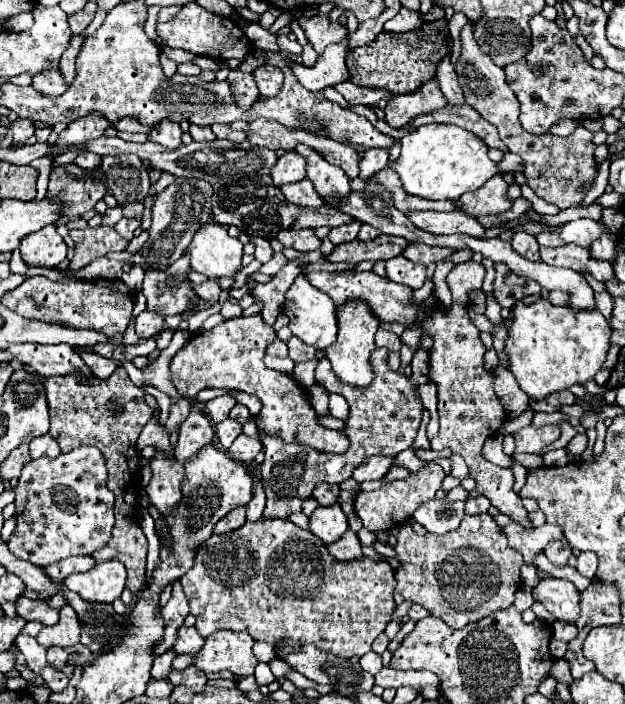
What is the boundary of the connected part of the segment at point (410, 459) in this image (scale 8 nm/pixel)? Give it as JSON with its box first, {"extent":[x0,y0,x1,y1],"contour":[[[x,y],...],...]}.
{"extent":[396,449,424,471],"contour":[[[406,449],[406,451],[396,455],[396,465],[402,465],[402,467],[406,467],[410,471],[418,471],[424,465],[424,461],[416,457],[414,449]]]}

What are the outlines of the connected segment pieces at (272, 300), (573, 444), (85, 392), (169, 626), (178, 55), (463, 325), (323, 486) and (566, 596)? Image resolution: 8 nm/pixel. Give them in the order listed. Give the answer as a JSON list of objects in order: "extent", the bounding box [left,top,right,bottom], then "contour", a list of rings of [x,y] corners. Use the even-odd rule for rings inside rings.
[{"extent":[229,259,304,325],"contour":[[[292,259],[288,261],[268,283],[258,283],[258,285],[244,285],[242,288],[232,289],[229,295],[237,300],[241,299],[241,294],[245,291],[252,293],[258,301],[262,301],[264,309],[262,309],[262,319],[266,325],[274,325],[276,317],[282,311],[284,305],[284,293],[288,291],[288,287],[294,283],[294,279],[302,273],[304,261],[300,259]]]},{"extent":[568,433,588,455],"contour":[[[582,433],[582,435],[576,435],[570,443],[568,443],[568,451],[572,453],[572,455],[580,455],[584,449],[586,449],[586,445],[588,445],[588,437]]]},{"extent":[44,367,152,595],"contour":[[[118,367],[106,381],[94,377],[92,385],[80,385],[78,377],[48,377],[44,387],[50,409],[50,435],[58,441],[62,453],[68,453],[70,449],[80,445],[94,445],[106,459],[108,489],[116,495],[116,525],[108,545],[98,549],[98,553],[92,553],[92,557],[96,561],[118,559],[120,563],[124,563],[128,571],[126,587],[136,595],[144,587],[146,571],[146,537],[136,523],[136,493],[140,489],[140,457],[136,451],[136,439],[142,431],[142,425],[152,417],[152,409],[144,401],[144,391],[130,381],[124,367]],[[112,399],[124,405],[124,411],[110,413],[108,407]]]},{"extent":[154,581,190,657],"contour":[[[176,581],[174,583],[174,589],[172,589],[172,599],[162,609],[162,617],[164,617],[166,629],[164,629],[164,639],[160,641],[160,645],[154,647],[154,655],[156,657],[160,657],[164,653],[164,649],[170,649],[174,645],[174,635],[176,635],[178,627],[184,623],[184,619],[186,619],[186,615],[189,613],[190,607],[188,599],[184,597],[180,583]]]},{"extent":[162,47,196,63],"contour":[[[162,47],[162,53],[168,55],[170,59],[174,59],[176,63],[182,63],[182,61],[192,61],[196,55],[194,53],[186,53],[186,51],[180,51],[180,49],[168,49],[168,47]]]},{"extent":[422,261,532,529],"contour":[[[466,261],[456,265],[446,279],[452,291],[452,309],[444,313],[442,309],[436,307],[428,311],[428,317],[422,323],[422,329],[434,337],[434,345],[430,349],[430,361],[428,361],[430,365],[428,379],[438,387],[438,415],[440,415],[440,431],[430,441],[430,445],[432,449],[448,447],[452,453],[458,453],[470,467],[470,477],[474,477],[474,481],[478,483],[476,489],[484,493],[500,513],[512,517],[512,521],[522,525],[524,529],[530,529],[532,523],[528,519],[528,511],[524,509],[520,495],[512,491],[512,485],[514,485],[512,471],[492,465],[482,457],[484,441],[498,433],[506,417],[504,407],[500,405],[494,393],[494,375],[484,369],[486,347],[480,341],[480,331],[474,327],[466,311],[468,291],[480,289],[484,275],[486,275],[486,269],[482,267],[482,263]]]},{"extent":[312,483,340,505],"contour":[[[318,483],[312,491],[312,499],[316,499],[320,505],[334,505],[338,499],[340,487],[338,485],[328,485],[328,483]]]},{"extent":[532,577,580,623],"contour":[[[544,577],[532,587],[534,601],[542,603],[556,619],[574,623],[578,619],[578,597],[580,593],[570,581]]]}]

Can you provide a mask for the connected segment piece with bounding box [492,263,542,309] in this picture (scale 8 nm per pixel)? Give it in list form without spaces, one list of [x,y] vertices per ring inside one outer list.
[[[496,263],[496,279],[494,279],[494,297],[500,307],[514,307],[516,301],[528,297],[528,295],[538,295],[540,285],[536,281],[530,281],[526,277],[520,277],[512,273],[504,263]]]

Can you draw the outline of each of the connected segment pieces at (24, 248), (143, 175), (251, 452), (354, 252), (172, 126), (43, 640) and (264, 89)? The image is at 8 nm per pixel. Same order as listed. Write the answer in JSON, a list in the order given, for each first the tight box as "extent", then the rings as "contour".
[{"extent":[20,225,66,267],"contour":[[[46,225],[20,241],[22,259],[26,265],[58,267],[66,259],[66,243],[54,225]]]},{"extent":[100,155,150,205],"contour":[[[104,155],[100,167],[104,171],[106,187],[112,191],[120,205],[130,201],[144,201],[150,189],[150,179],[138,155]]]},{"extent":[228,433,262,463],"contour":[[[242,433],[242,435],[232,443],[232,447],[228,449],[228,455],[230,455],[232,459],[236,459],[236,461],[250,463],[250,461],[254,461],[254,457],[256,457],[260,451],[262,451],[260,439],[248,437],[248,435]]]},{"extent":[326,235,408,261],"contour":[[[380,235],[372,241],[350,241],[346,245],[336,245],[334,251],[326,257],[326,261],[388,261],[396,255],[400,255],[406,249],[408,241],[402,237],[392,235]]]},{"extent":[148,119,182,149],"contour":[[[162,119],[148,133],[148,141],[158,143],[158,145],[168,147],[168,149],[176,149],[180,145],[180,137],[182,137],[180,125],[174,123],[174,121],[170,121],[170,119]]]},{"extent":[38,605,80,647],"contour":[[[70,605],[60,609],[60,621],[52,627],[42,627],[38,633],[38,643],[42,647],[72,647],[80,643],[80,621]]]},{"extent":[252,65,284,97],"contour":[[[262,65],[252,75],[254,75],[254,81],[256,81],[258,91],[260,91],[262,97],[274,97],[274,93],[278,93],[278,89],[282,87],[284,73],[282,73],[280,67]]]}]

